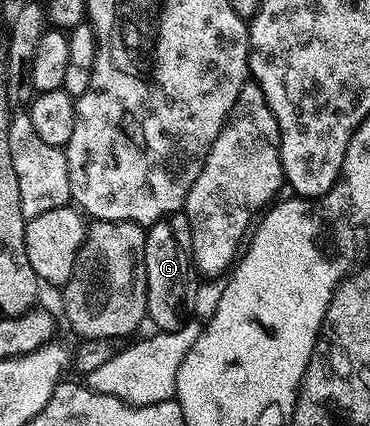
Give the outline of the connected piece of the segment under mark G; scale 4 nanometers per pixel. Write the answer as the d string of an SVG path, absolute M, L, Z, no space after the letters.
M181 212L167 214L158 219L153 226L146 230L146 284L148 285L148 313L147 317L157 331L167 332L179 330L185 322L193 317L192 309L196 306L196 278L198 271L196 261L192 255L192 237L190 236L190 220Z

